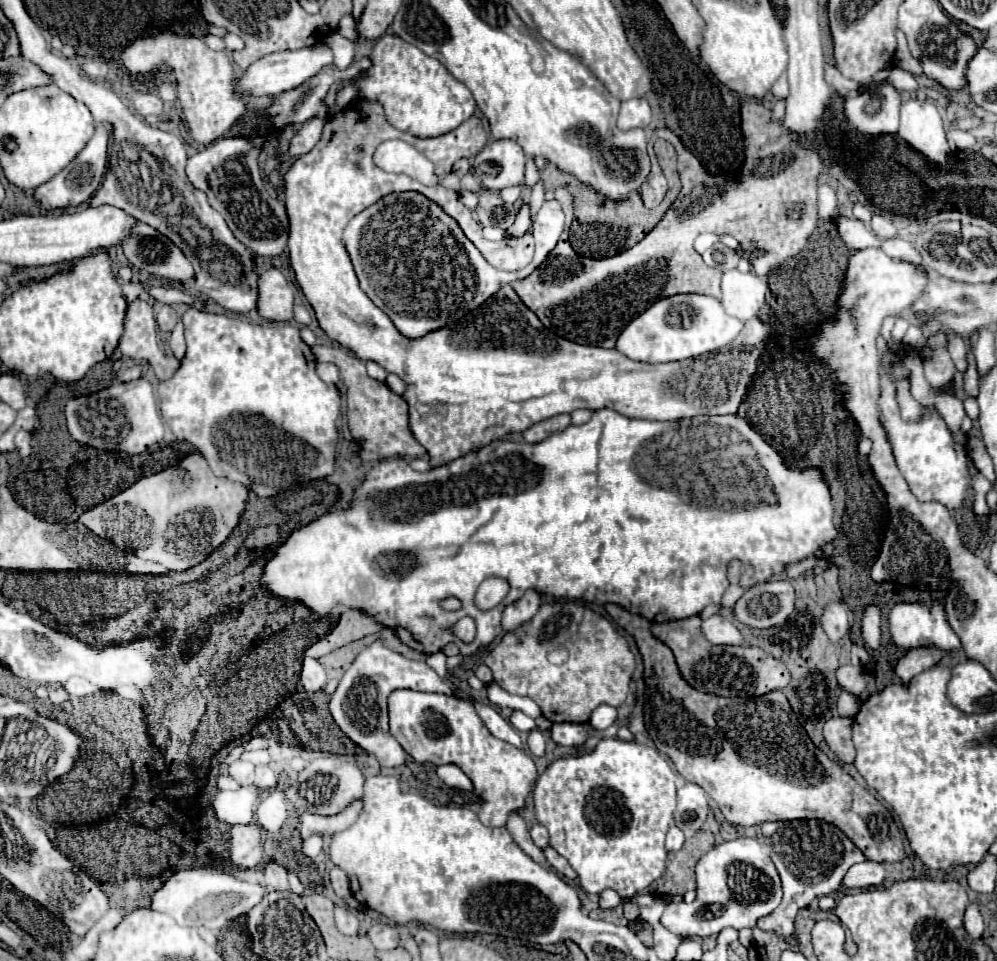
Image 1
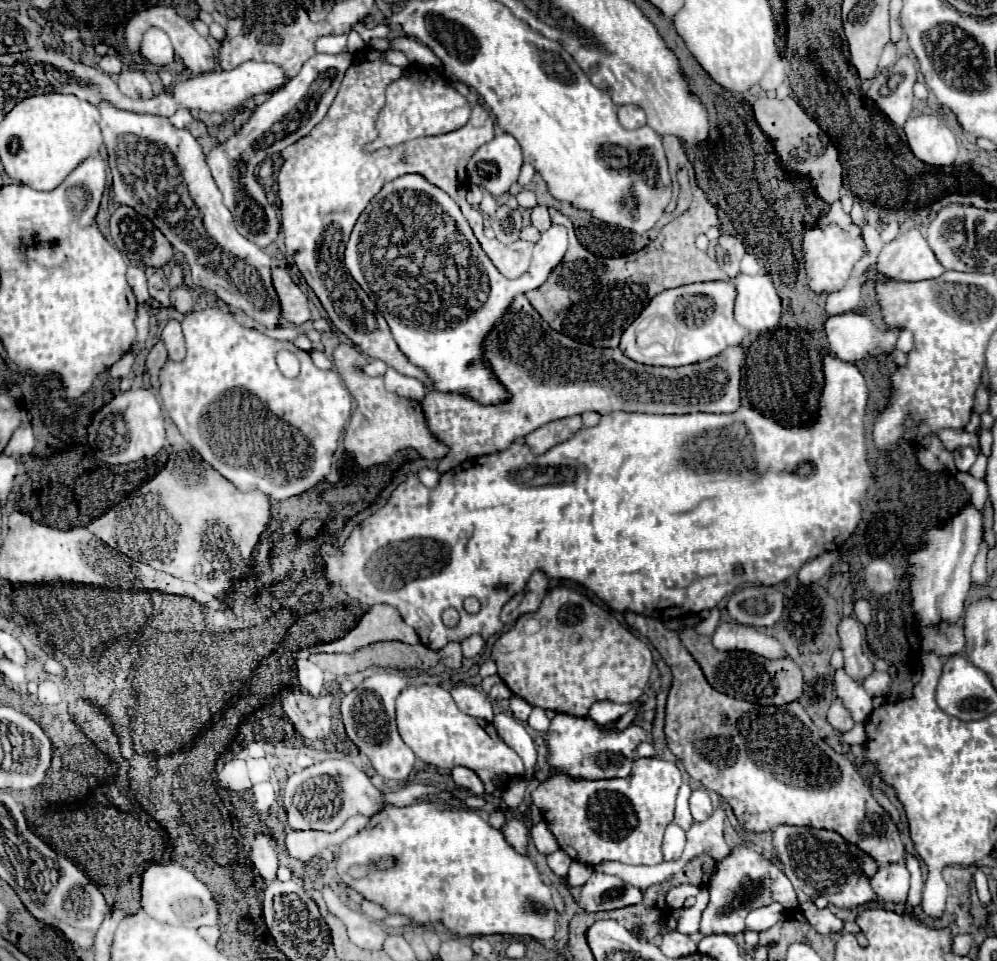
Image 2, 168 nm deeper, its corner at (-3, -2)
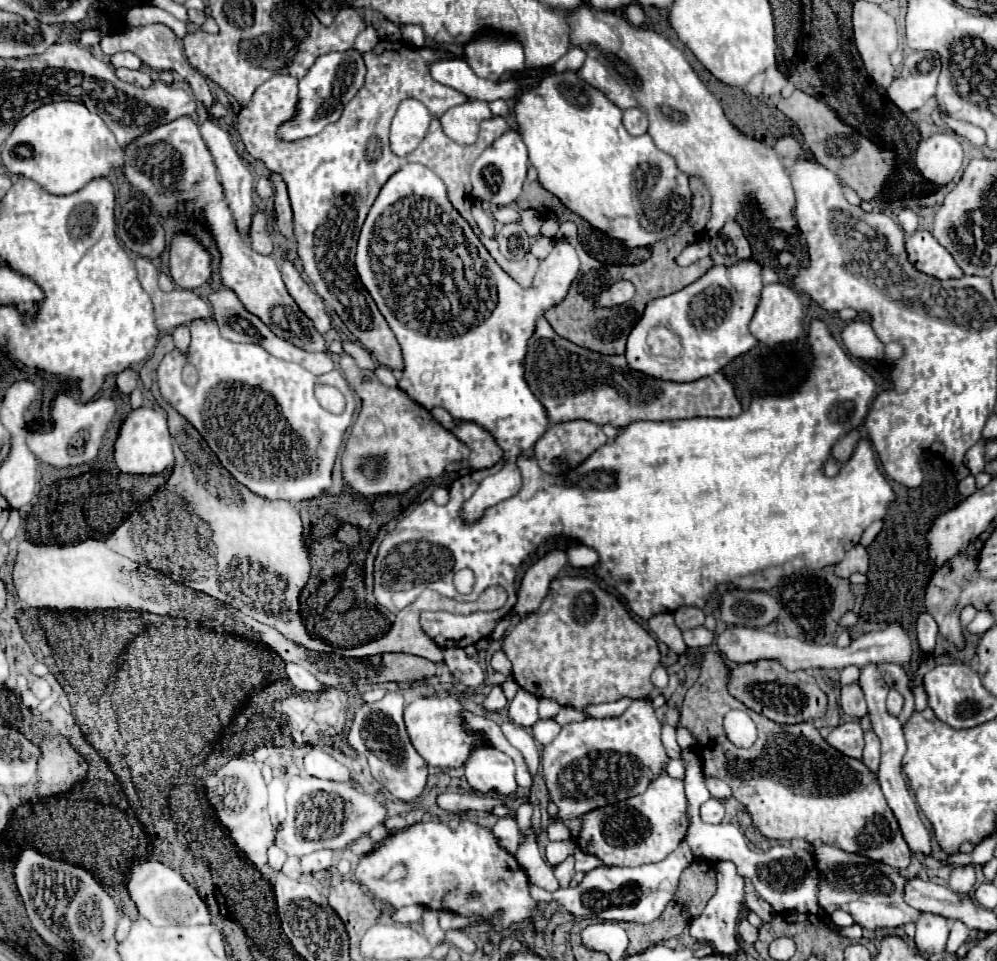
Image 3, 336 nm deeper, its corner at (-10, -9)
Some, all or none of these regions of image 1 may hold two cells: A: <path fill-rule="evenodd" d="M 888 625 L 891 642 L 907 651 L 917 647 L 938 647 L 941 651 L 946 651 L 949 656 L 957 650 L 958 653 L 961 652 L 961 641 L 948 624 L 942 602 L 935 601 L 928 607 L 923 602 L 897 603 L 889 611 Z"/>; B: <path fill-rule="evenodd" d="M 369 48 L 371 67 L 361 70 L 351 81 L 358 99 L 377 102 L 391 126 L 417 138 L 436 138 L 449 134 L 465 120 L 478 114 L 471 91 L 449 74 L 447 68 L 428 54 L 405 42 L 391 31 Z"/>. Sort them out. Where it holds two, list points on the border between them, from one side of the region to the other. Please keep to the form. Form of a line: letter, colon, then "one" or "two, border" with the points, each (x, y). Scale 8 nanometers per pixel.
A: one
B: one

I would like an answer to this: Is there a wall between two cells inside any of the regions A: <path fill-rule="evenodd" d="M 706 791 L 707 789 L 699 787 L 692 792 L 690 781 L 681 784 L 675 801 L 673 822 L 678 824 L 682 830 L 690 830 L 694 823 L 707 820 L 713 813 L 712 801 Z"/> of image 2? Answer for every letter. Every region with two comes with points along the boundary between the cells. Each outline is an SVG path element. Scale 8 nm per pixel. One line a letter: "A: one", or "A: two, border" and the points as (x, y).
A: two, border (692, 792), (688, 798), (688, 806), (695, 822)

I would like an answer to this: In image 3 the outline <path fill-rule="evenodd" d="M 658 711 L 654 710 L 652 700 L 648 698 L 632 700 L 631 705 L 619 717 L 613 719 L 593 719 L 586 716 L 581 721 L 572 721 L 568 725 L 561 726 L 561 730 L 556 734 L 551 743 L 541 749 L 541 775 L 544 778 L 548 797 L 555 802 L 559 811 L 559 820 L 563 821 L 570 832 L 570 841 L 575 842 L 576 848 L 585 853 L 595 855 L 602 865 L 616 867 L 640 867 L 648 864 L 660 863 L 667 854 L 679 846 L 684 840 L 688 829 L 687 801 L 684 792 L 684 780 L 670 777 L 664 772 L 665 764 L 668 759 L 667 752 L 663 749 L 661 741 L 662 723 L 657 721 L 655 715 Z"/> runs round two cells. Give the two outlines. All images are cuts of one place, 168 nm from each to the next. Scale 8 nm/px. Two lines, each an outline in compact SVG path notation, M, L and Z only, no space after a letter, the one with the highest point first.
M651 699L632 700L625 713L619 717L593 719L586 716L584 720L561 726L553 741L541 749L541 775L547 786L548 797L557 805L559 820L565 823L570 832L570 841L575 842L584 813L591 811L591 808L640 795L647 790L653 779L664 772L668 756L661 741L663 721L657 721L657 714Z
M661 772L640 795L602 807L591 808L580 819L575 846L595 855L602 865L640 867L660 863L679 846L688 829L687 801L684 780Z

